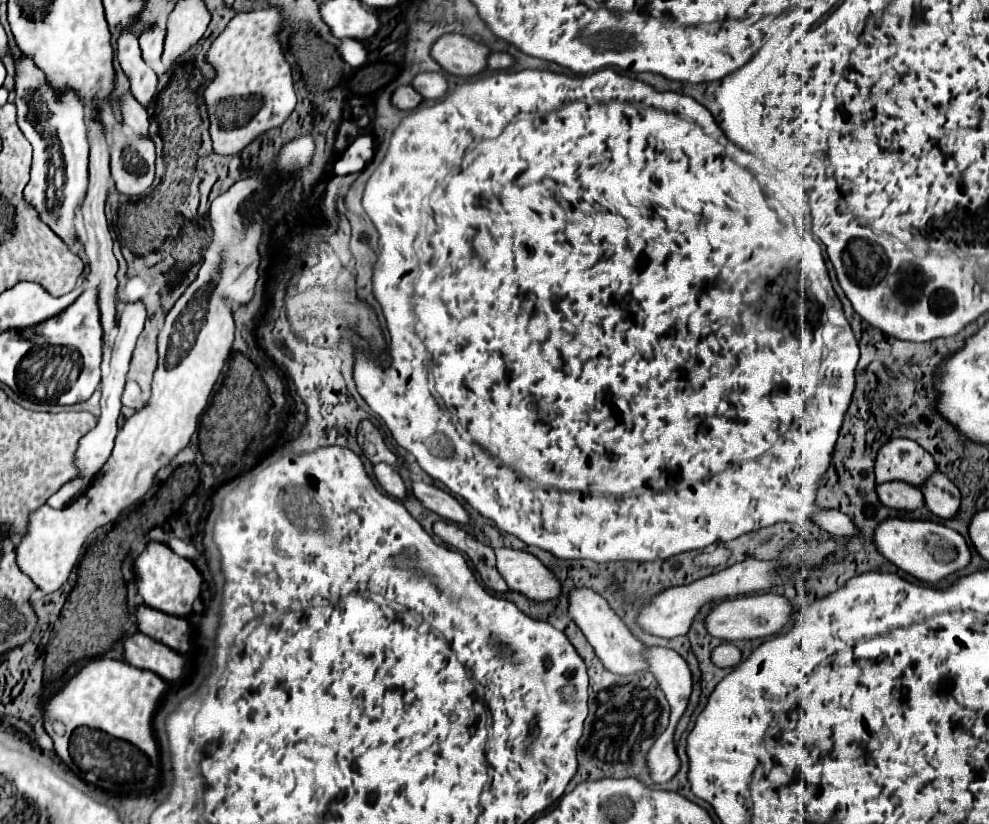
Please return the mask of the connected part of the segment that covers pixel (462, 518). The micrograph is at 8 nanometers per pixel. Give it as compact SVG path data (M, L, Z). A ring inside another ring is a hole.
M412 481L412 495L430 511L438 513L442 519L454 521L454 523L468 523L468 513L464 507L446 491L428 485L424 481Z

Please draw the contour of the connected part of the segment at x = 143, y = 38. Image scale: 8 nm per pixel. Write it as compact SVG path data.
M158 23L150 25L150 27L144 27L138 41L140 41L140 49L142 49L142 57L146 63L154 65L160 55L162 55L162 45L164 45L164 33L166 29L160 27Z

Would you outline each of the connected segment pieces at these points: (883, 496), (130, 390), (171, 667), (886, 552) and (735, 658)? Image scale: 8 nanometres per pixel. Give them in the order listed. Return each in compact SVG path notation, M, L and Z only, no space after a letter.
M886 481L876 485L878 499L892 509L904 509L912 511L922 505L922 493L918 487L910 487L910 483L896 483L896 481Z
M128 381L126 387L124 387L122 405L124 405L124 407L132 407L132 409L136 409L136 411L144 405L144 401L142 401L142 391L140 391L140 387L138 387L134 381Z
M142 633L126 637L122 649L126 663L138 669L148 669L168 683L180 683L186 675L186 659L180 653Z
M888 517L876 527L874 543L876 543L876 551L888 561L892 561L898 569L928 583L938 583L946 575L960 571L970 563L970 549L964 537L954 529L934 521Z
M722 643L712 649L710 659L716 667L736 667L742 661L742 653L732 643Z

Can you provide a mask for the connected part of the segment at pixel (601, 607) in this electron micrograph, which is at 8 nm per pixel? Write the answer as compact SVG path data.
M588 587L572 589L568 595L568 615L578 625L578 629L584 633L588 643L594 647L596 655L608 667L608 671L614 671L618 675L630 675L638 671L646 671L646 661L642 659L642 649L646 647L640 643L622 623L622 619L610 609L608 601L598 595L596 591Z

